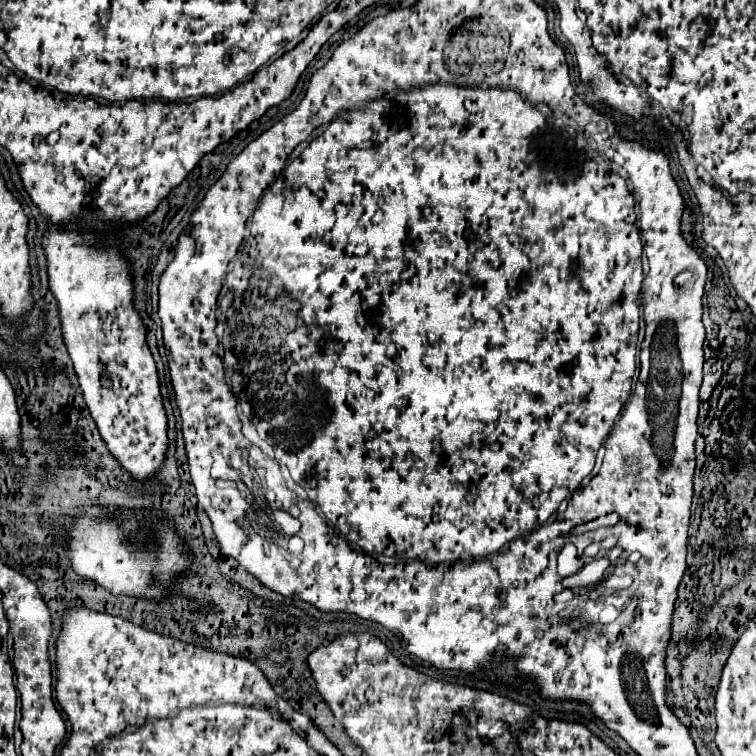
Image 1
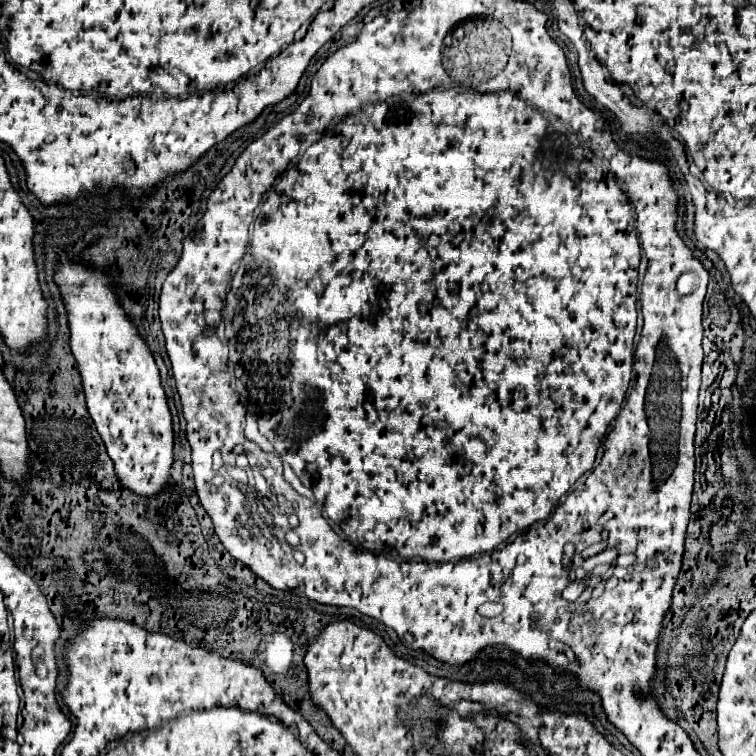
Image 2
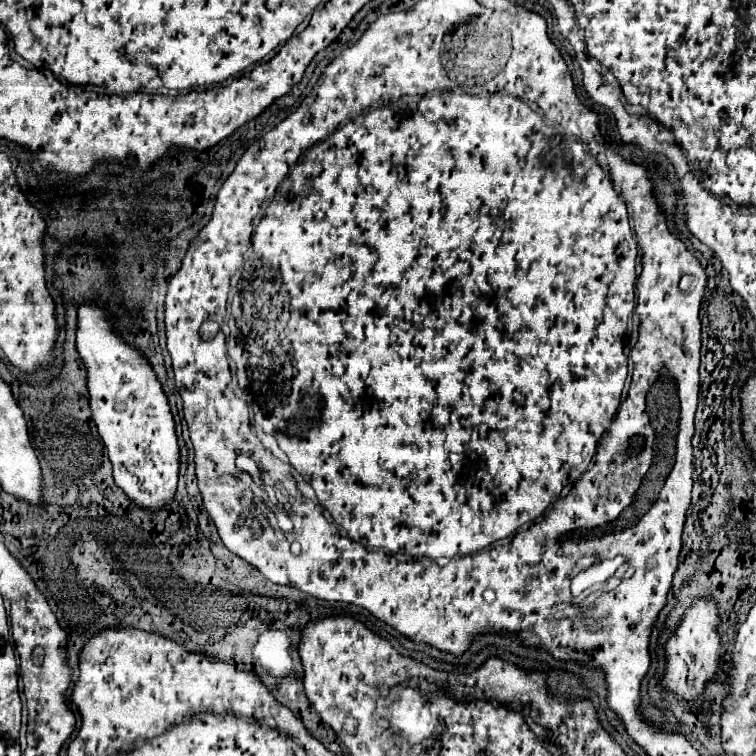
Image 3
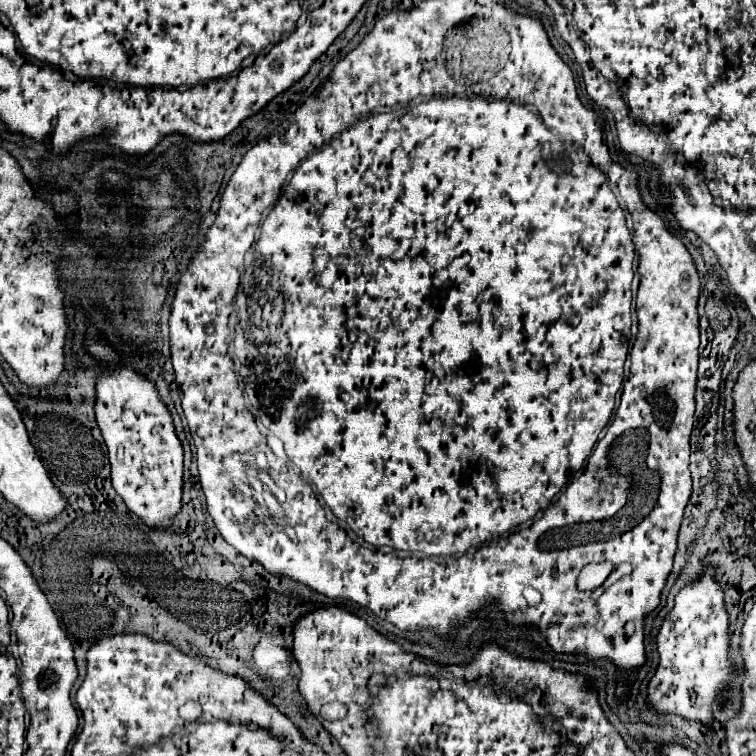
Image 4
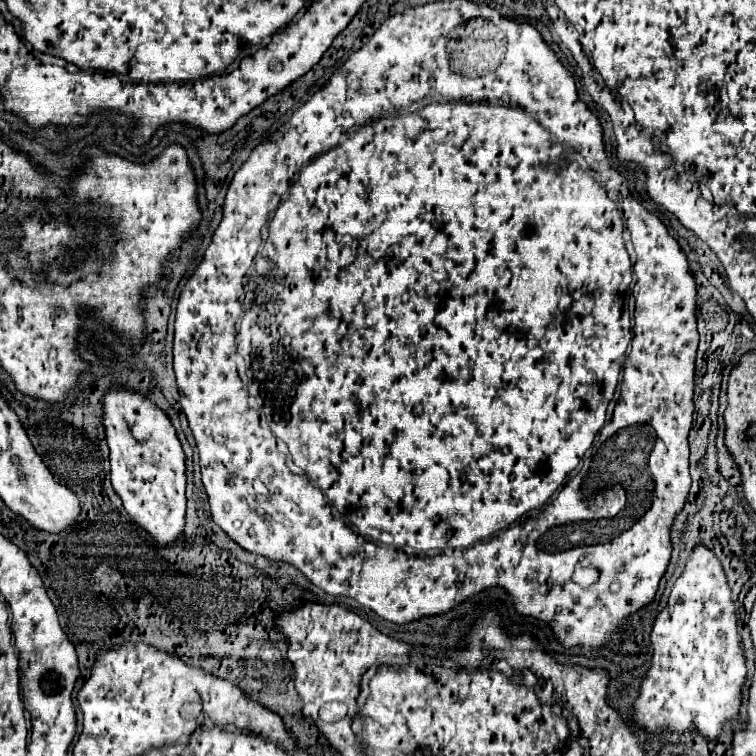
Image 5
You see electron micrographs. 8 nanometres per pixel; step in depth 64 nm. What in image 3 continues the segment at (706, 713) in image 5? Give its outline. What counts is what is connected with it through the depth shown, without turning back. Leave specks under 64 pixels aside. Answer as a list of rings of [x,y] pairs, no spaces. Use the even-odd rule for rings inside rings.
[[[700,598],[686,610],[686,618],[678,626],[676,634],[666,644],[666,674],[664,688],[672,690],[676,696],[684,700],[694,700],[704,692],[708,680],[712,680],[720,668],[720,638],[716,632],[718,626],[718,610],[710,598]]]

